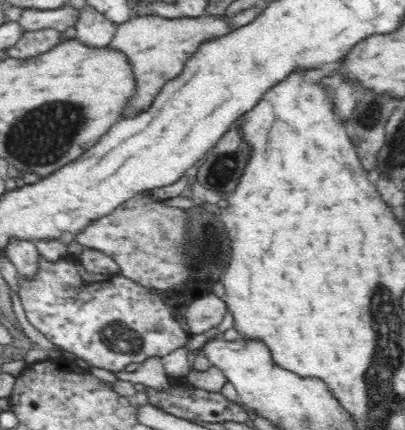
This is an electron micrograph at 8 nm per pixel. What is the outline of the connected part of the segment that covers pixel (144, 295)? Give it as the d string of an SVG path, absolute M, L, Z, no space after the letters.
M41 257L39 271L33 278L21 277L22 288L18 293L27 319L55 345L76 353L88 365L103 367L109 371L125 371L131 363L143 363L151 357L163 358L172 351L183 347L189 340L177 319L169 313L167 305L159 301L157 295L137 282L123 275L91 274L83 265L71 261L57 264Z

